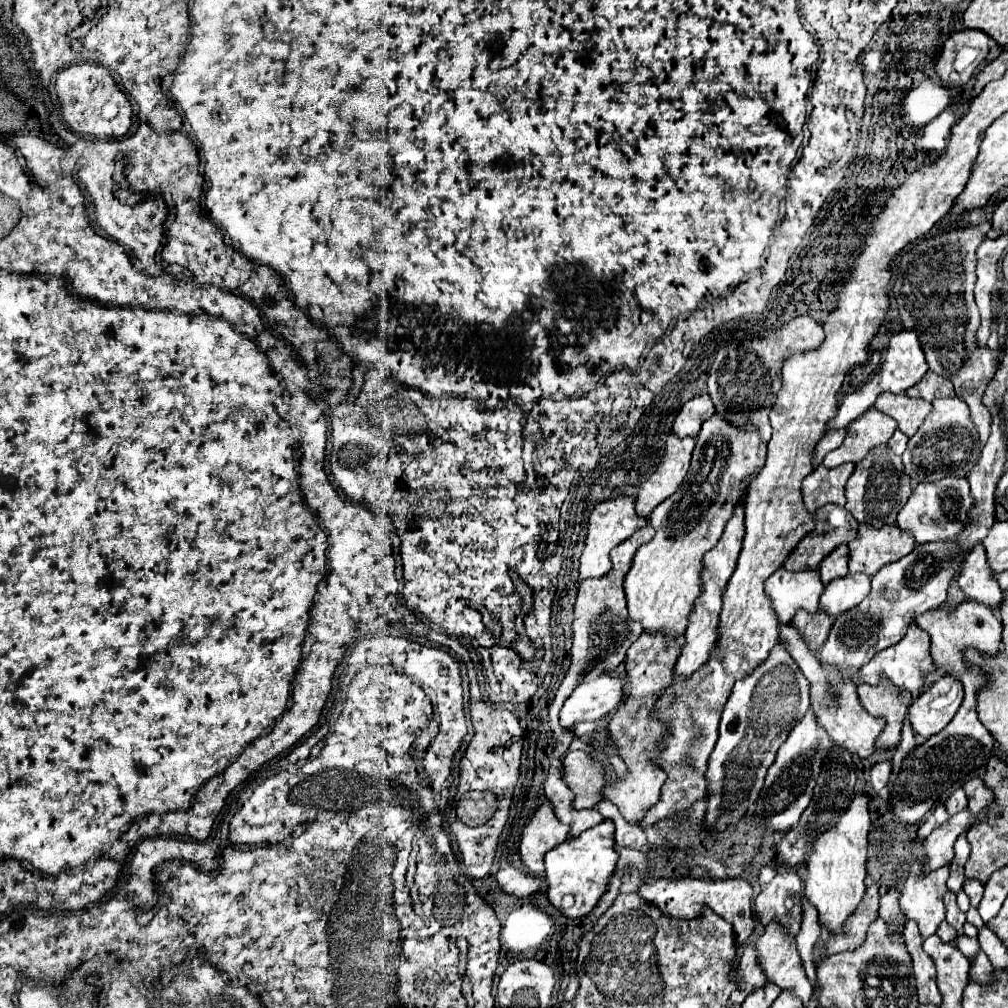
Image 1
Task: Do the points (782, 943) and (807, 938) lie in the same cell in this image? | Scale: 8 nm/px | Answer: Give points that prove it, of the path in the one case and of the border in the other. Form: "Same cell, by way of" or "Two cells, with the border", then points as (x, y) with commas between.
Two cells, with the border (796, 936), (797, 949), (799, 955), (801, 956), (803, 967), (805, 968), (806, 975), (812, 987), (815, 990)

